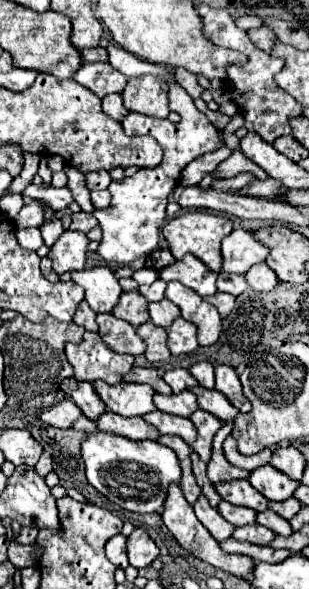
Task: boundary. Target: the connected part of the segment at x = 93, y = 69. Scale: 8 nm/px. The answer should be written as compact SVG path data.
M106 62L82 64L74 80L84 88L90 88L94 94L98 94L98 98L104 98L108 94L122 94L128 84L128 78Z

